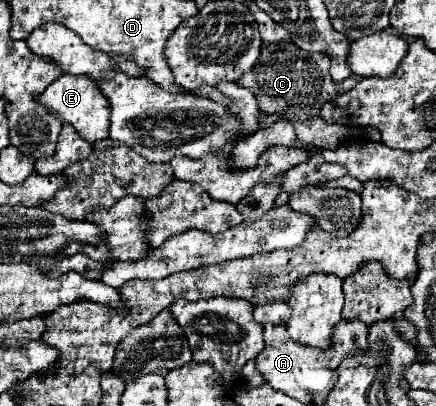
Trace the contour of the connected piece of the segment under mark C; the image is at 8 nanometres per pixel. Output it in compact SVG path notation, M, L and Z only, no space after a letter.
M282 43L278 47L268 47L266 51L262 49L262 55L256 63L254 69L250 69L246 75L242 75L242 79L238 81L242 87L252 89L252 93L258 97L258 105L264 113L276 113L276 115L284 115L296 129L296 135L302 143L312 145L312 147L324 147L324 149L336 149L336 145L340 143L340 139L344 139L346 135L350 135L350 127L338 125L338 123L328 123L320 117L320 107L346 93L352 89L357 81L353 77L349 77L340 83L332 81L330 73L328 73L328 55L318 53L316 57L306 57L304 53L300 53L302 57L298 57L298 51L294 43Z

